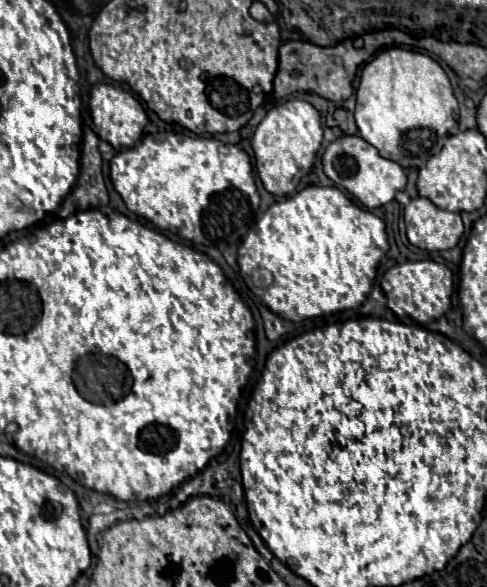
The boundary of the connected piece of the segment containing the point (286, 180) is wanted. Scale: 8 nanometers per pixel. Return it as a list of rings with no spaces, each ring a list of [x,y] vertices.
[[[291,99],[279,107],[273,107],[265,115],[265,119],[257,125],[251,141],[255,153],[255,167],[263,187],[277,197],[293,193],[299,181],[311,171],[321,143],[323,143],[321,115],[311,103]]]

